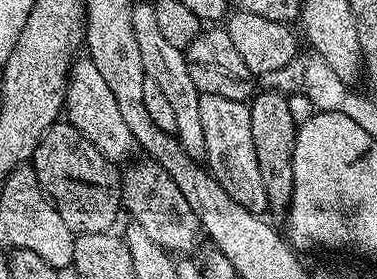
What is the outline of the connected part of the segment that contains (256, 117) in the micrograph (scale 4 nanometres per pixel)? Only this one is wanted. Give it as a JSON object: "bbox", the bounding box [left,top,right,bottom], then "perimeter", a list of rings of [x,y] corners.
{"bbox":[248,90,299,218],"perimeter":[[[262,90],[248,102],[251,115],[251,139],[255,143],[255,159],[259,162],[259,175],[263,178],[263,191],[267,191],[268,212],[274,218],[284,218],[289,212],[295,187],[293,156],[299,123],[291,115],[289,98],[275,91]]]}

